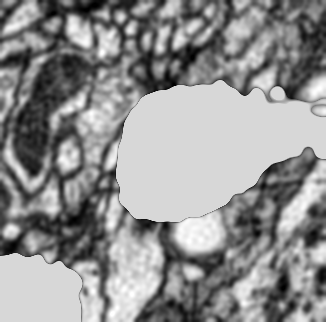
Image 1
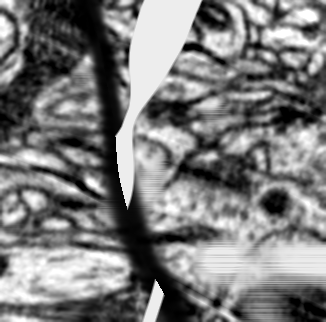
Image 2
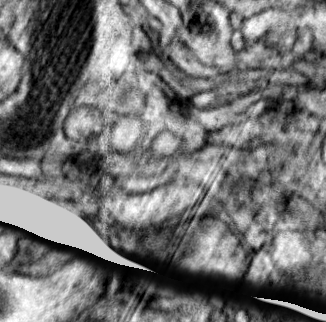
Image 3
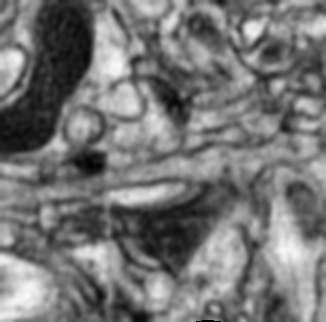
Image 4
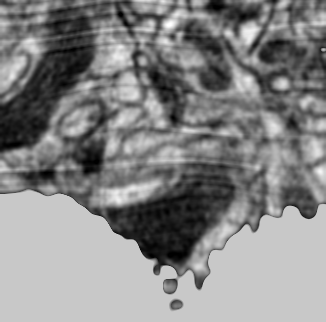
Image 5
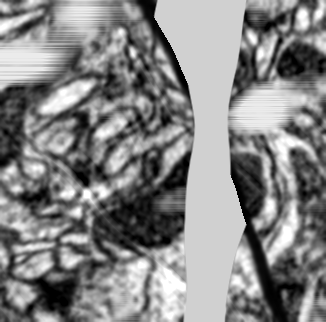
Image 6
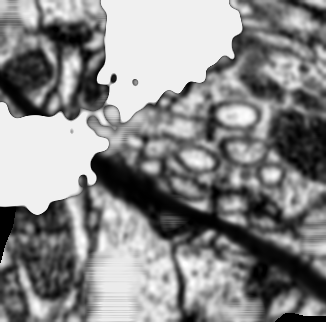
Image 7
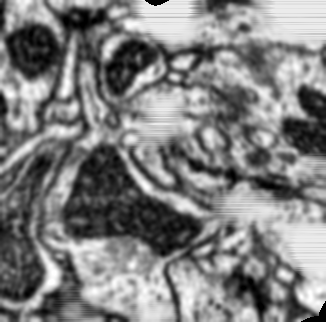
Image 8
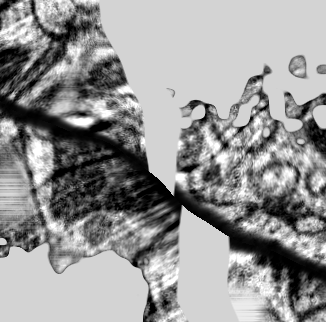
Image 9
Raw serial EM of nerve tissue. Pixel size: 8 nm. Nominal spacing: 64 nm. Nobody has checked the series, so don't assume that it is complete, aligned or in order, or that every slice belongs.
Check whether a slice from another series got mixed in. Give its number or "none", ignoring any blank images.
1

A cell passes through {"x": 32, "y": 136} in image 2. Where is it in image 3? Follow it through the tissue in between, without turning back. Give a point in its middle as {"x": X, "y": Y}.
{"x": 50, "y": 166}

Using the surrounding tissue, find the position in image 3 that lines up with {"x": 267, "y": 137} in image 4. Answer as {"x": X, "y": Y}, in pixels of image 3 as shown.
{"x": 267, "y": 138}

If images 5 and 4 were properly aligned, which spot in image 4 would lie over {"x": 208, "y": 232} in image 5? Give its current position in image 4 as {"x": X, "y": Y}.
{"x": 212, "y": 236}

